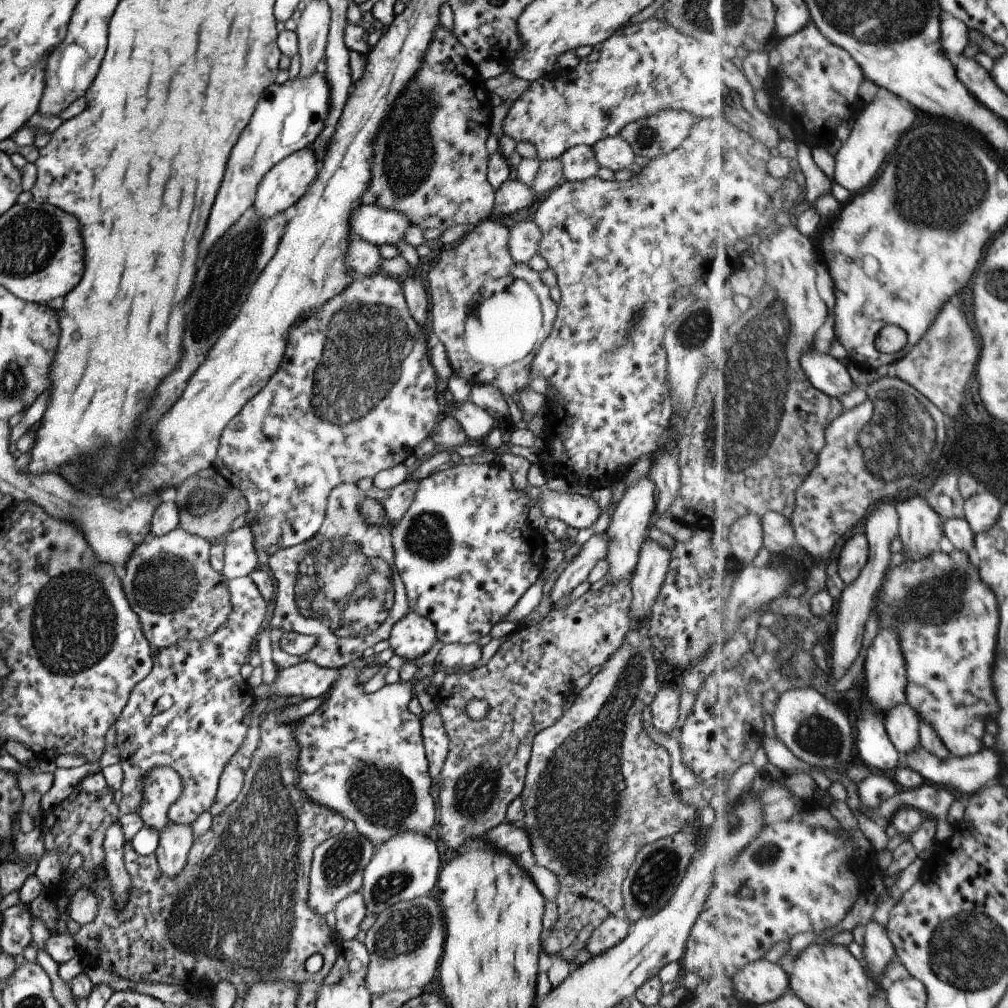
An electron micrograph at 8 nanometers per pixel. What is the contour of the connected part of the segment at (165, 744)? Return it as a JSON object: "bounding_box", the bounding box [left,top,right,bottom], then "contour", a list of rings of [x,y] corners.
{"bounding_box":[112,576,267,824],"contour":[[[249,576],[226,581],[231,605],[227,620],[203,640],[179,640],[169,648],[154,650],[149,674],[133,687],[127,704],[112,724],[115,726],[113,746],[118,750],[118,763],[122,770],[122,797],[117,804],[120,816],[139,810],[139,804],[143,802],[141,786],[147,770],[151,770],[153,766],[169,766],[179,775],[181,794],[167,808],[167,818],[175,824],[191,824],[211,806],[219,776],[247,734],[255,698],[247,681],[241,679],[239,668],[248,661],[248,654],[254,649],[261,622],[267,612],[267,604]]]}

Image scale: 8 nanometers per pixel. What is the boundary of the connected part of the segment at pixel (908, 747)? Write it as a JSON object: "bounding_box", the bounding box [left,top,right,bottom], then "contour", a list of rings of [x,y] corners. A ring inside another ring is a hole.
{"bounding_box":[884,704,922,754],"contour":[[[911,704],[895,706],[884,721],[891,740],[901,754],[909,754],[922,746],[919,736],[920,716]]]}

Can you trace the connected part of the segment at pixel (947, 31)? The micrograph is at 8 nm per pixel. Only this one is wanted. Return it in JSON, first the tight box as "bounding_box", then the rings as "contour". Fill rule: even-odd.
{"bounding_box":[943,13,971,63],"contour":[[[943,13],[943,50],[947,52],[947,58],[951,58],[951,62],[957,63],[960,59],[959,56],[970,43],[969,34],[971,34],[971,28],[961,18],[957,18],[951,13]]]}

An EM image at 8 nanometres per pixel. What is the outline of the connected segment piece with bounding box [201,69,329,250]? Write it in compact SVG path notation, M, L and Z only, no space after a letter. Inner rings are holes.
M321 69L307 78L287 79L284 84L271 84L259 94L259 102L249 124L239 134L229 152L221 186L215 194L211 214L203 232L201 250L207 250L241 214L253 204L255 190L262 176L280 160L307 148L319 136L329 110L329 86Z

